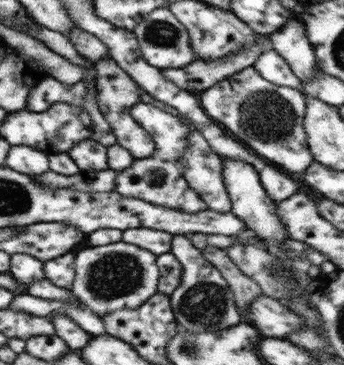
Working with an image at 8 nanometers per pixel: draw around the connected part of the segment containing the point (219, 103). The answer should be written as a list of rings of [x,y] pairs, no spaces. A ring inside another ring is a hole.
[[[249,67],[203,91],[201,105],[212,120],[230,132],[229,136],[254,151],[268,164],[289,173],[304,172],[313,163],[302,127],[307,104],[301,90],[270,83],[253,67]]]

